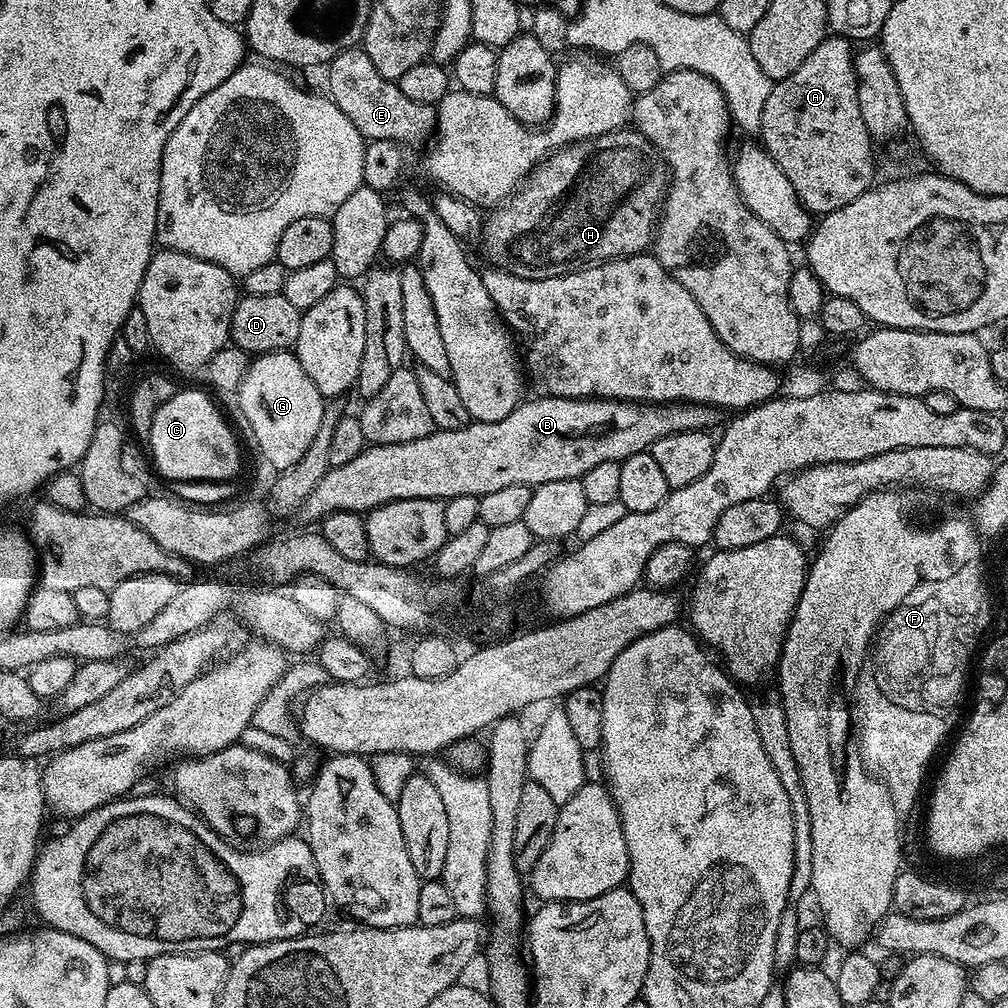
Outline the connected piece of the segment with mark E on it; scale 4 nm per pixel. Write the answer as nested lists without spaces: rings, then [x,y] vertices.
[[[363,47],[347,48],[337,54],[328,65],[327,95],[336,103],[338,110],[358,126],[365,141],[392,140],[401,146],[427,145],[436,131],[436,109],[431,104],[414,102],[402,94],[399,83],[382,78],[374,70],[374,62],[364,53]]]

